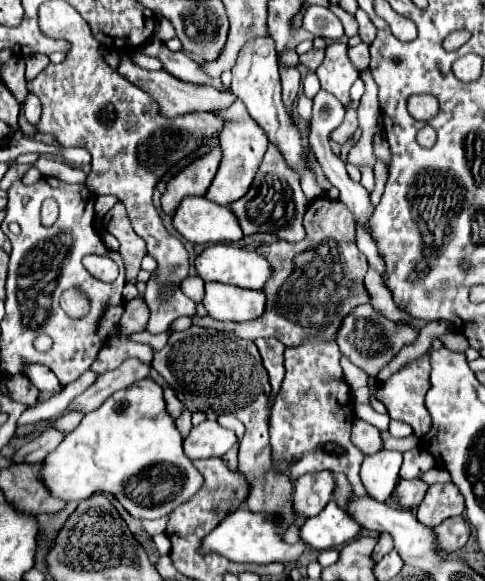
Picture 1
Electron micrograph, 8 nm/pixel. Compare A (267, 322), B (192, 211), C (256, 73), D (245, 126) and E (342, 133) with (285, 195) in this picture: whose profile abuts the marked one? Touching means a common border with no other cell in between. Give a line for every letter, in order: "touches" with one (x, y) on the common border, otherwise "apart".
A: touches (303, 225)
B: touches (238, 220)
C: touches (292, 170)
D: touches (254, 177)
E: apart

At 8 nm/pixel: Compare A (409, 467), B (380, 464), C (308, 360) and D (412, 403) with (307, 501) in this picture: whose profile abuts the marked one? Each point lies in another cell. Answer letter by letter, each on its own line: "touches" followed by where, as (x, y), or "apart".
A: apart
B: apart
C: touches (314, 471)
D: apart

